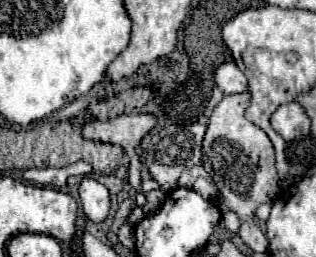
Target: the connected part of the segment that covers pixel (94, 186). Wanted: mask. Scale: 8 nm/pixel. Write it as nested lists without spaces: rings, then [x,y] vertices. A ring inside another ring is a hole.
[[[84,177],[78,189],[80,201],[82,201],[82,209],[86,213],[88,219],[92,219],[94,223],[100,223],[108,217],[110,213],[110,191],[96,181],[94,177]]]

